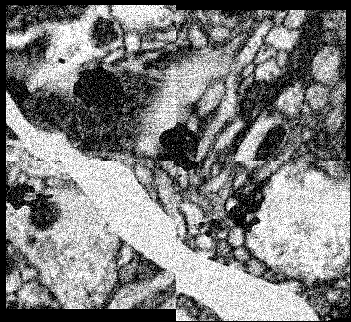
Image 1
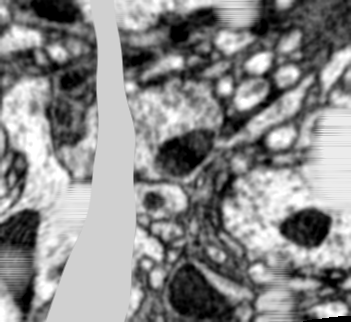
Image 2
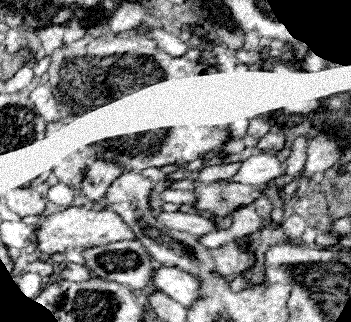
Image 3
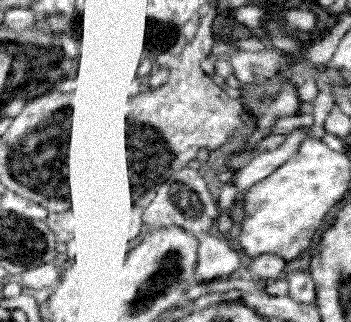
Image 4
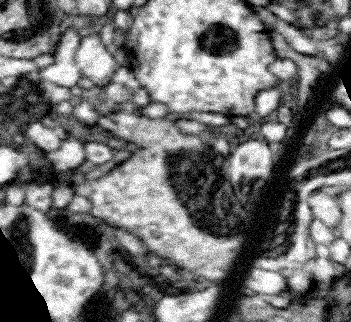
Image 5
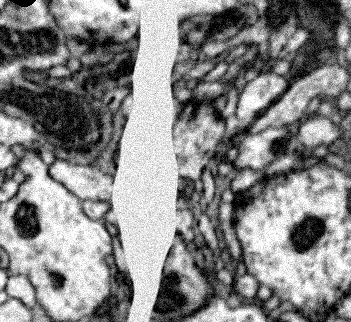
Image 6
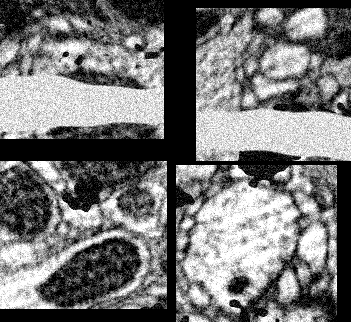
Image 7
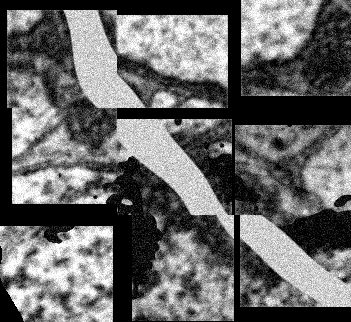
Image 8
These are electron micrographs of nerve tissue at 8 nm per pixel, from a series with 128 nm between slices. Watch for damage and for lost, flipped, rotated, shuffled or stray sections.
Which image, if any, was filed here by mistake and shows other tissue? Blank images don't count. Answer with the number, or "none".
8

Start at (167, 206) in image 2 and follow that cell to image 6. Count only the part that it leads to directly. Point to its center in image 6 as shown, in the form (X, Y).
(84, 182)

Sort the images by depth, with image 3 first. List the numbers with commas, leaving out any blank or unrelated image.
3, 4, 7, 5, 2, 6, 1

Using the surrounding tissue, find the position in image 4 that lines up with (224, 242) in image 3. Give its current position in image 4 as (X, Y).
(283, 173)

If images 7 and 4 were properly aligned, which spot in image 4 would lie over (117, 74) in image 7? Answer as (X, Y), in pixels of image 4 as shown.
(136, 127)

